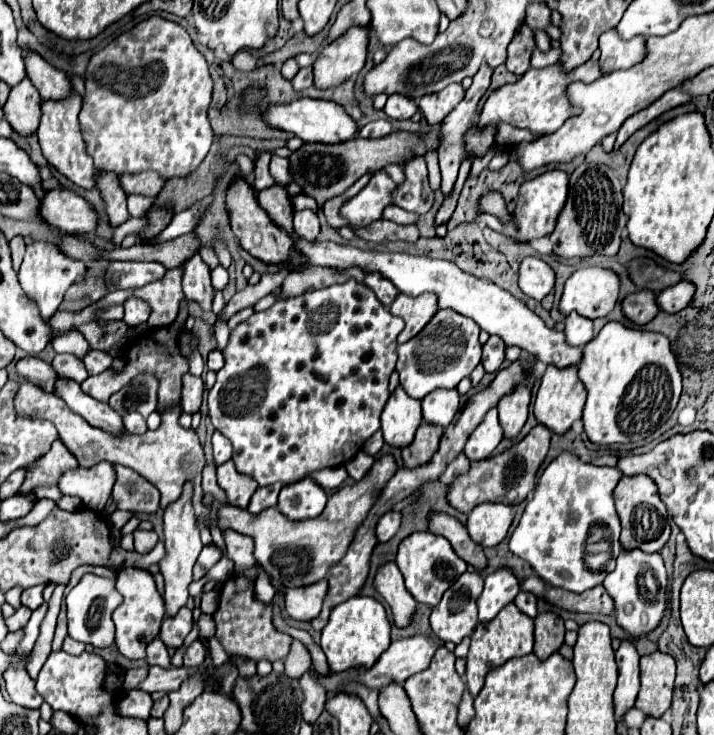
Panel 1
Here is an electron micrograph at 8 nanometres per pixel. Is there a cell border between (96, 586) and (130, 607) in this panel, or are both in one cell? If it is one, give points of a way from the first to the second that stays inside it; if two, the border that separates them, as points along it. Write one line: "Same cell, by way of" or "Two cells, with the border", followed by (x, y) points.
Two cells, with the border (114, 643), (116, 628), (112, 619), (112, 615), (113, 612), (121, 605), (121, 602), (123, 602), (121, 593), (117, 590), (116, 587), (116, 580)

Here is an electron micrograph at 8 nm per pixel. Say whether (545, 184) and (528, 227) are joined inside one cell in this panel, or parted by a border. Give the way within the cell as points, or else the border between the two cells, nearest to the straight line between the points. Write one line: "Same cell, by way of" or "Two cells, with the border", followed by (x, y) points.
Same cell, by way of (533, 206)

